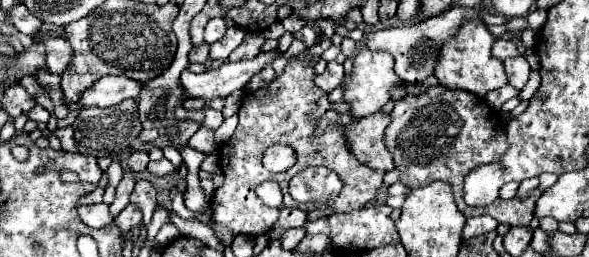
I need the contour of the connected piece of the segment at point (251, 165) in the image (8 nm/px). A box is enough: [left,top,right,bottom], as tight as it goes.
[211,54,383,236]

